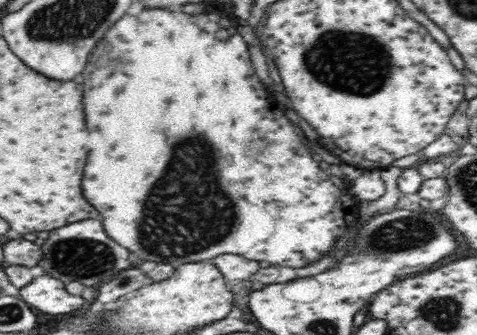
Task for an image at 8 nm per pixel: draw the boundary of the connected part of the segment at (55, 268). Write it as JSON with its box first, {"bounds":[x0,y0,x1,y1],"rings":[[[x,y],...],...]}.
{"bounds":[36,220,132,287],"rings":[[[80,220],[68,226],[50,230],[48,237],[40,246],[40,260],[36,265],[42,268],[44,275],[60,280],[64,285],[79,282],[85,287],[110,282],[120,270],[132,266],[128,261],[128,249],[106,236],[102,222],[98,220]]]}

